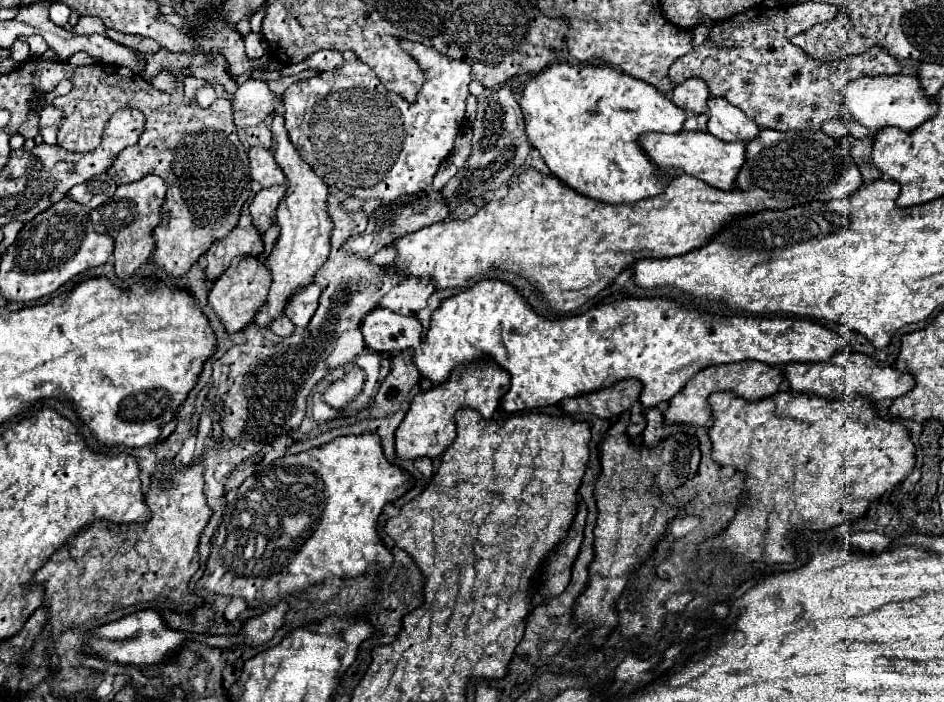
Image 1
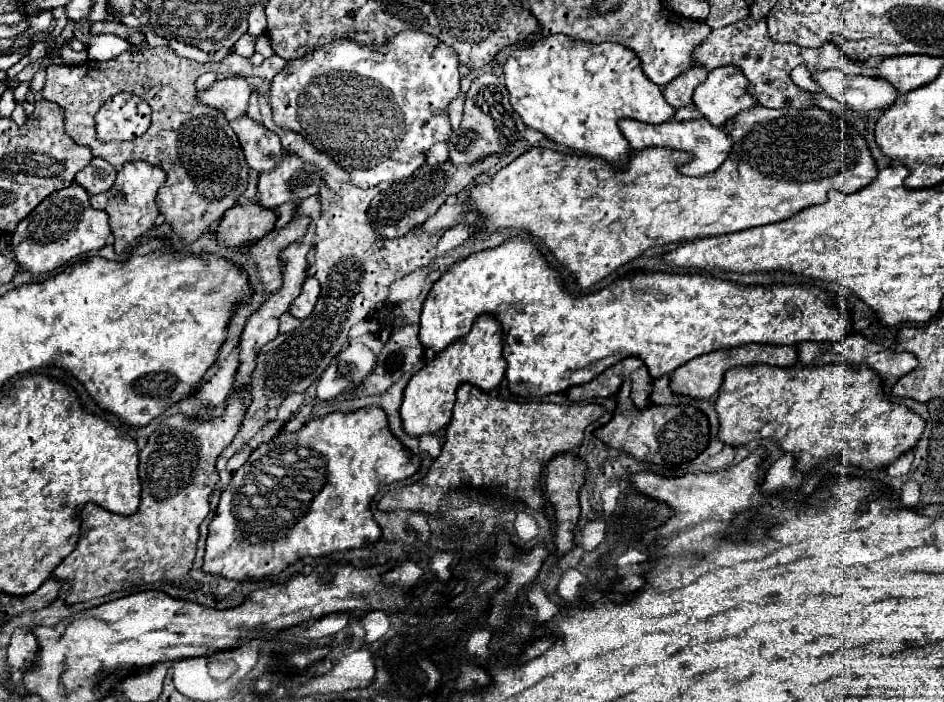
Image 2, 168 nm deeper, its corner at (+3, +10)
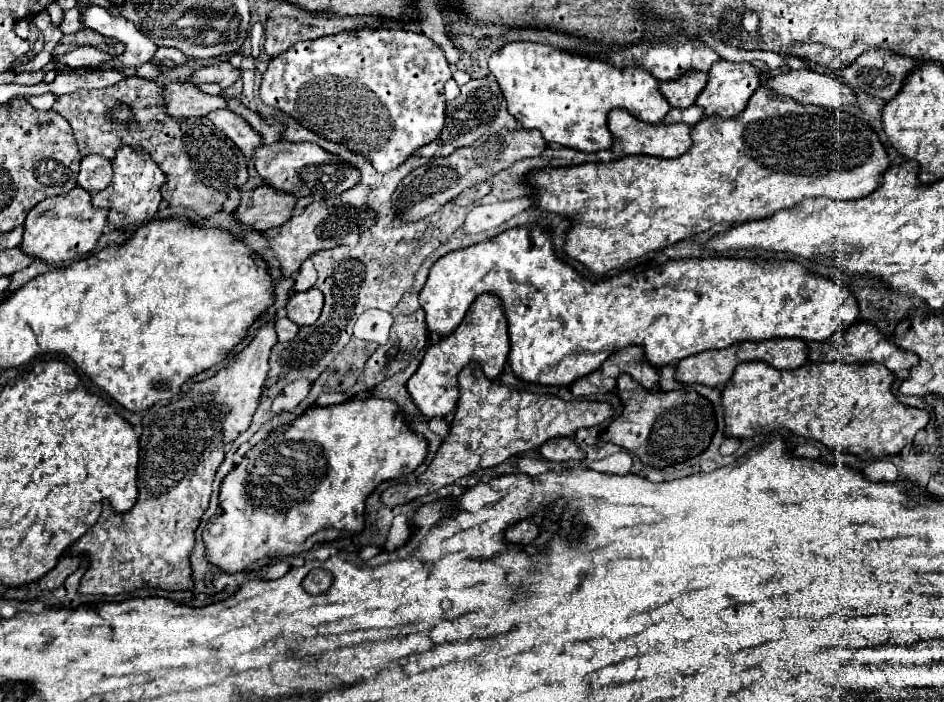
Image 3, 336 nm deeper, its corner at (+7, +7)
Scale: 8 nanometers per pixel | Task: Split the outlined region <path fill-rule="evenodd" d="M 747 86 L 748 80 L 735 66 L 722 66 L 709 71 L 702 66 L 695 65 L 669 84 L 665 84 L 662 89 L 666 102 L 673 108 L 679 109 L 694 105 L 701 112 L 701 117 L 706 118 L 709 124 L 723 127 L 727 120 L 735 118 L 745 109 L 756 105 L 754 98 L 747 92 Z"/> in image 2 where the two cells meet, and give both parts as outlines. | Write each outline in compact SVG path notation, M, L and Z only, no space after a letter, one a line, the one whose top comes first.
M695 65L669 84L665 84L662 89L666 102L675 109L693 105L694 89L706 80L708 71L702 66Z
M735 66L708 71L706 80L694 89L693 105L709 124L723 127L727 120L756 105L747 92L748 80Z

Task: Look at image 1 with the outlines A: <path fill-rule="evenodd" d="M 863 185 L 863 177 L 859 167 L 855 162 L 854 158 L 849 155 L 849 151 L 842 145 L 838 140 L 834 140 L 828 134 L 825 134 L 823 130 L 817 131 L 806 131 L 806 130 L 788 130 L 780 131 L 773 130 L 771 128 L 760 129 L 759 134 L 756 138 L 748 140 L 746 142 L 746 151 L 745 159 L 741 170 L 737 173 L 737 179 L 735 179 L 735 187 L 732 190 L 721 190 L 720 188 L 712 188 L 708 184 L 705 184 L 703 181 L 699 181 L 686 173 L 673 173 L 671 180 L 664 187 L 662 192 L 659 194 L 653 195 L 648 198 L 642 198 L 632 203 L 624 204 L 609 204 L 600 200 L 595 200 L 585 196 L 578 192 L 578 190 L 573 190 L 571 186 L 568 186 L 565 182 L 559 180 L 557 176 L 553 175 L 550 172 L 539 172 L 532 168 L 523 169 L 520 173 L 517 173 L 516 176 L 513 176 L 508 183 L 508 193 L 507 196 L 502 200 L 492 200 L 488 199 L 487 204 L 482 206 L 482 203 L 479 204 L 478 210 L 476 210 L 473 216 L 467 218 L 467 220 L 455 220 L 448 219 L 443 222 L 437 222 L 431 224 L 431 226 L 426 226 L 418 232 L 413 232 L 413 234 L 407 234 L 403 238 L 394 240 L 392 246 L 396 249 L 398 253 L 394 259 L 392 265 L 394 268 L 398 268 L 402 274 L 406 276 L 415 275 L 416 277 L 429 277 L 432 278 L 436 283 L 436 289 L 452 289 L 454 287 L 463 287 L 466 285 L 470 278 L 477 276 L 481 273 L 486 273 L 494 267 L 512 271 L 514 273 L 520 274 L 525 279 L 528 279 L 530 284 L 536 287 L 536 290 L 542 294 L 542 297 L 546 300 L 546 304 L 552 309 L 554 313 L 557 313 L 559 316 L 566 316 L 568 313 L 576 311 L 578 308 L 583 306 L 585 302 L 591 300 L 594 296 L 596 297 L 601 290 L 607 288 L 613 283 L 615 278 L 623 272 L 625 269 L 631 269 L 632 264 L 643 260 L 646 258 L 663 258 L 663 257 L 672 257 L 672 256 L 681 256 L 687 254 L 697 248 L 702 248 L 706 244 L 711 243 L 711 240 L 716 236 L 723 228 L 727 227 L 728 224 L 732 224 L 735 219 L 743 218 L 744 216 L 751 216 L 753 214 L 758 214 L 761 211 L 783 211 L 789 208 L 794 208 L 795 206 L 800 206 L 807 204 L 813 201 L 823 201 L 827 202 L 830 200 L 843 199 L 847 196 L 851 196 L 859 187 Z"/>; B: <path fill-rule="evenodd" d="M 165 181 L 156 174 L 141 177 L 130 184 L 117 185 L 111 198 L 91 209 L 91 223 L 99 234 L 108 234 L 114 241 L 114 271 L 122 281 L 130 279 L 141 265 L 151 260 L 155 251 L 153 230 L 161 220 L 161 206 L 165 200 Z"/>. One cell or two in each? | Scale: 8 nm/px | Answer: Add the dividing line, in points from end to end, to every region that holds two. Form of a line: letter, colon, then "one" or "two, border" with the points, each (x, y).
A: one
B: one

